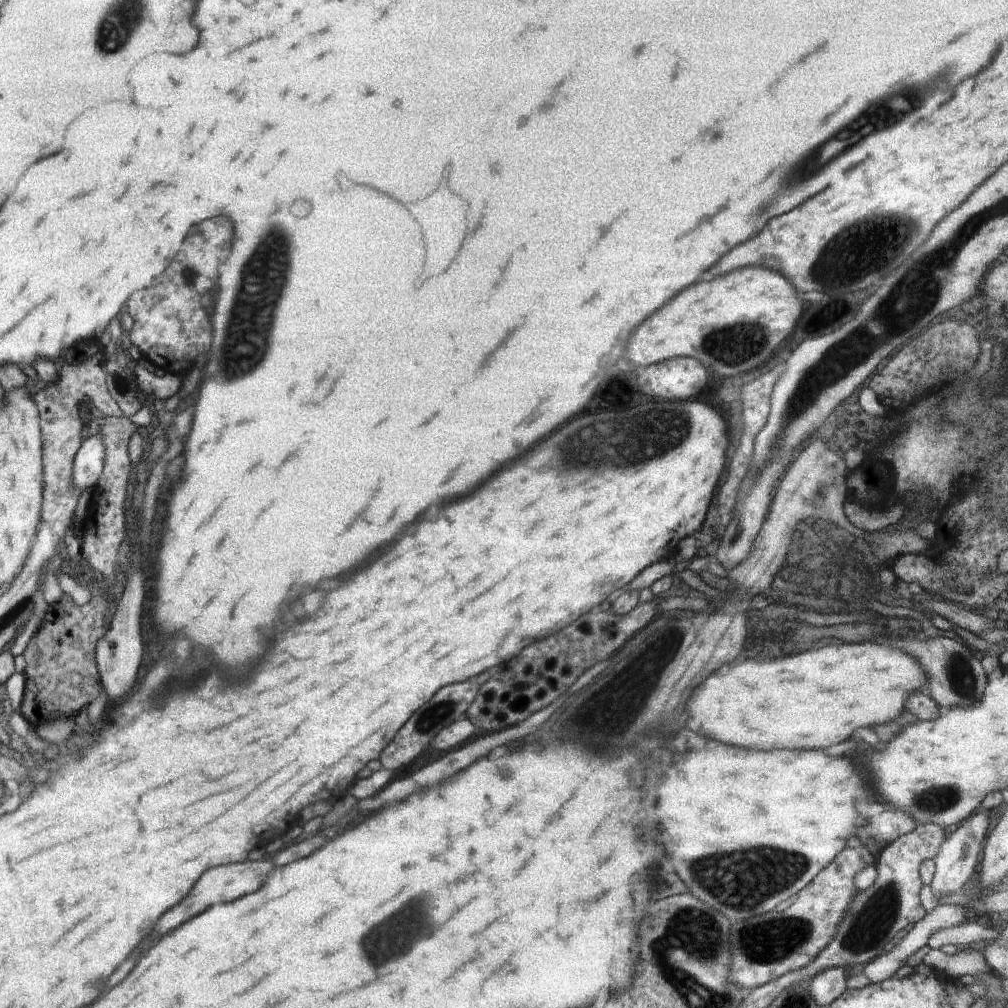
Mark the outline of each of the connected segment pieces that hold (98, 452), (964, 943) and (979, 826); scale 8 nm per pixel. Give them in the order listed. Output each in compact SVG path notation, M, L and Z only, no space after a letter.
M98 435L82 442L73 462L73 483L82 493L94 488L100 478L104 458L104 445Z
M967 920L956 927L948 927L936 931L929 938L928 945L931 949L939 949L944 944L954 944L959 949L974 947L980 940L992 939L992 930L970 923Z
M980 808L977 812L973 813L972 818L968 822L954 830L940 845L939 851L933 858L935 873L933 874L932 882L929 884L930 890L938 902L948 895L959 894L964 884L974 874L974 868L978 864L978 854L980 854L980 848L982 848L982 840L986 838L988 825L989 810Z

